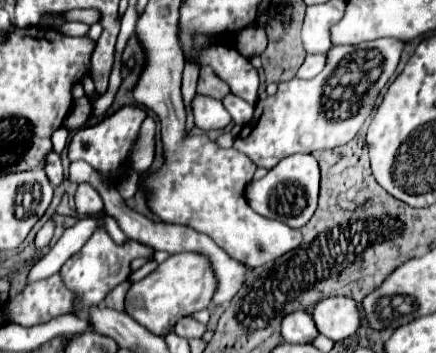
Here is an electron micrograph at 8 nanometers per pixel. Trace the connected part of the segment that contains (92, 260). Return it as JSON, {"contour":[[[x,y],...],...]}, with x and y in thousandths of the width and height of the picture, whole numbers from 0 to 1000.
{"contour":[[[222,643],[209,677],[186,700],[186,711],[163,722],[158,739],[135,768],[154,819],[163,819],[177,836],[177,887],[195,887],[209,864],[227,864],[264,807],[291,790],[300,768],[296,745],[310,728],[342,728],[342,722],[351,722],[346,700],[323,694],[314,683],[291,683],[287,694],[268,694],[236,643]]]}

